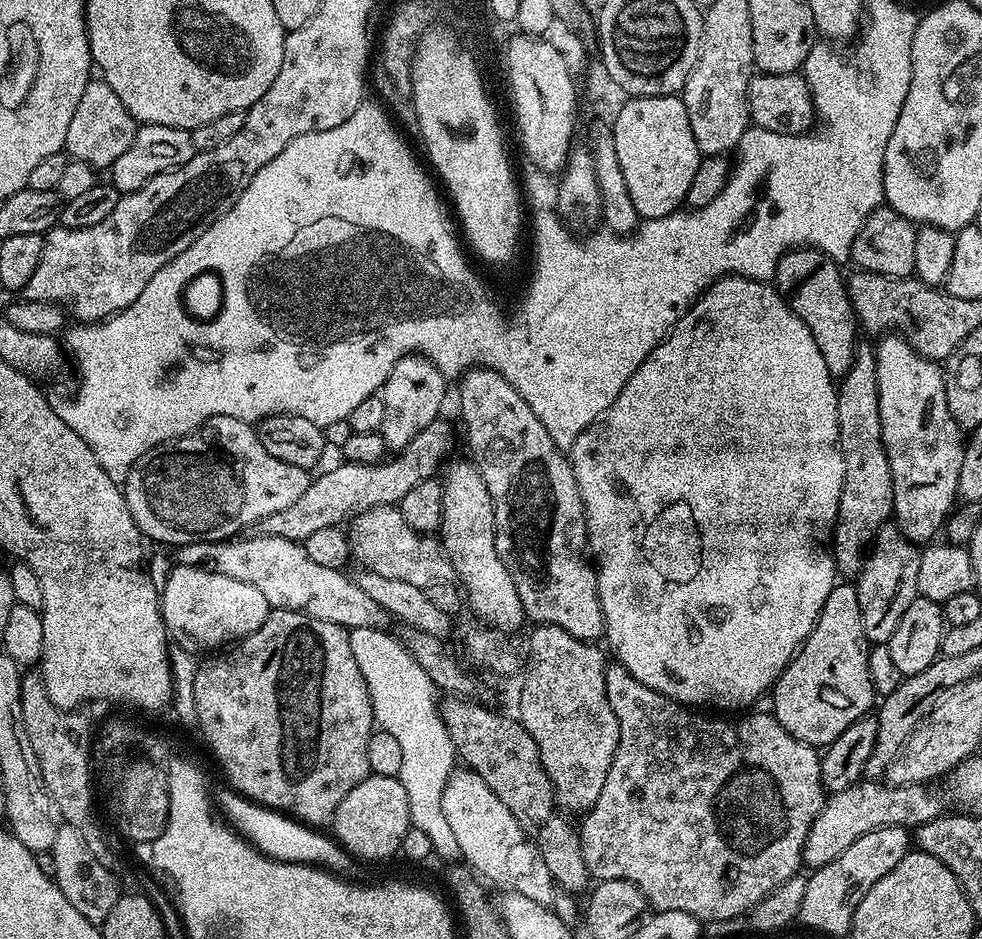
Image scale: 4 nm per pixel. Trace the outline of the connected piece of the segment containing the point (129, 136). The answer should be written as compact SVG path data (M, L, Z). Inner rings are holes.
M92 78L86 90L82 90L78 110L74 110L74 119L70 121L70 130L66 130L64 147L72 160L80 160L97 170L108 170L119 156L130 150L137 127L138 121L126 106L122 106L122 98L118 98L102 78Z

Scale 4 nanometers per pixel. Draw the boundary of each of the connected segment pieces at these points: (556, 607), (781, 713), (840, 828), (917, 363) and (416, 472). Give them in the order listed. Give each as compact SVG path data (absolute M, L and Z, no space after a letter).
M469 370L464 373L459 384L460 412L464 415L465 426L468 427L468 448L472 451L470 460L482 474L482 482L486 482L486 490L490 490L490 498L496 511L496 549L498 550L498 558L502 558L502 566L506 566L510 578L514 578L514 590L518 590L518 598L524 607L525 617L529 621L536 620L532 622L537 625L553 624L558 626L562 630L574 634L574 638L579 640L599 641L604 631L604 615L600 610L600 599L598 598L596 586L596 570L586 559L588 527L584 517L584 503L578 494L578 486L574 482L569 457L554 442L554 438L550 438L550 434L546 434L546 426L542 426L538 414L534 414L534 410L530 410L530 406L522 398L522 394L518 394L518 390L514 390L514 386L510 386L510 382L506 382L506 378L502 378L497 372Z
M837 582L812 633L770 689L771 711L795 740L813 746L833 744L849 726L873 711L877 695L870 682L869 647L862 630L862 606L858 606L856 585Z
M864 778L851 784L846 790L831 793L825 799L823 808L813 818L804 838L802 864L808 870L826 866L850 846L862 834L875 828L895 828L897 826L915 826L933 820L945 811L944 804L931 792L928 784L895 784L877 782Z
M888 334L881 340L884 341L874 348L878 378L878 410L882 422L882 442L890 462L894 486L894 523L902 530L906 539L917 546L924 546L935 537L932 535L936 531L940 532L945 527L945 521L957 503L958 474L962 474L966 436L950 414L950 406L946 402L944 368L937 361L927 360L925 356L918 355L902 336Z
M438 418L433 424L426 426L426 430L416 435L405 448L399 449L394 460L388 458L379 464L340 462L324 470L317 480L315 477L309 483L306 494L302 494L298 502L260 521L259 531L265 536L303 542L310 534L317 533L318 530L343 525L343 520L347 516L359 517L369 512L371 508L399 505L400 500L406 498L410 490L414 490L414 486L433 479L441 471L442 465L449 459L447 456L451 452L452 428L444 421L444 418Z

